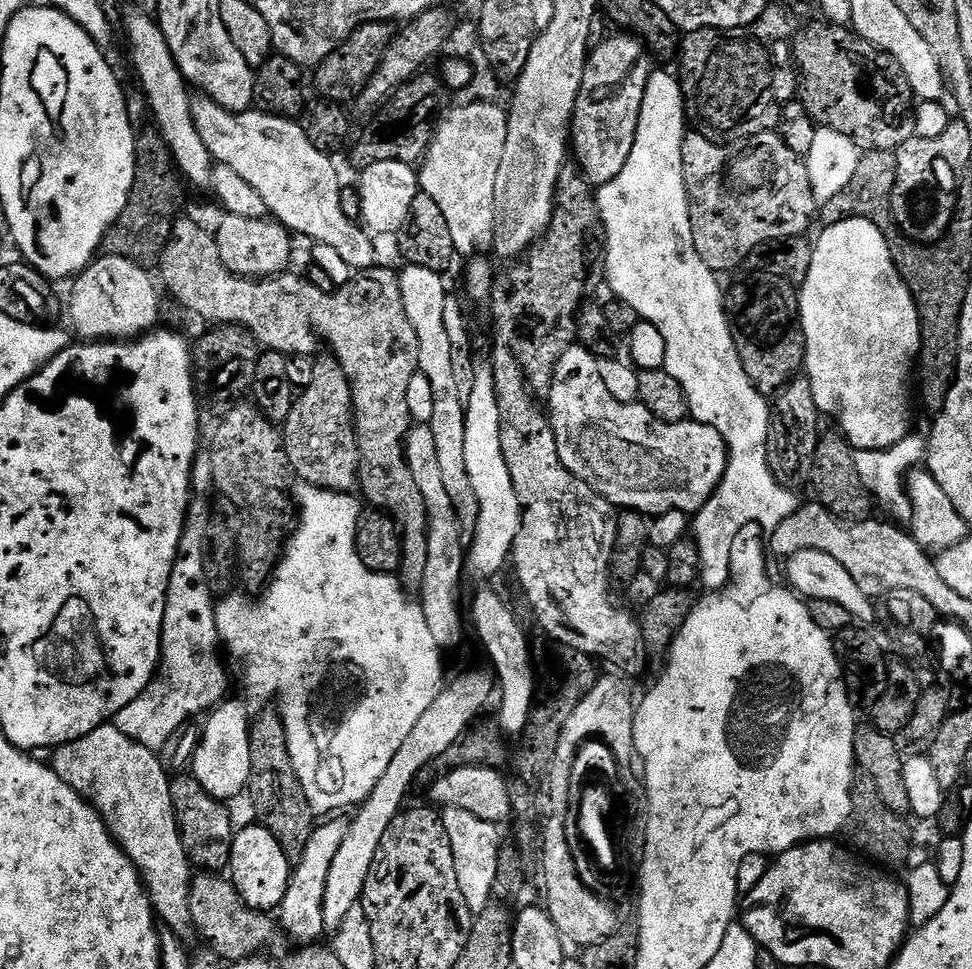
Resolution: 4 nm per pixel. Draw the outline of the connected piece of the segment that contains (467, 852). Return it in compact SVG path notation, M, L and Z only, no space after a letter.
M445 808L442 815L450 846L454 850L454 870L458 874L462 898L466 898L466 906L470 906L474 914L486 910L486 906L494 900L492 887L498 874L498 858L502 847L501 829L482 818L474 818L474 814L469 814L466 810Z

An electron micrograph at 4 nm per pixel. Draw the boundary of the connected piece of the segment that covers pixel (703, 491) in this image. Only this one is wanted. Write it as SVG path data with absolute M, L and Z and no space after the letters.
M573 346L562 354L554 370L554 382L546 401L548 421L552 423L558 442L558 458L582 482L586 482L600 496L605 496L617 509L643 514L666 511L699 512L704 503L716 493L716 487L728 471L728 447L722 434L705 424L689 418L677 424L667 424L639 402L618 402L599 373L599 359L583 346Z

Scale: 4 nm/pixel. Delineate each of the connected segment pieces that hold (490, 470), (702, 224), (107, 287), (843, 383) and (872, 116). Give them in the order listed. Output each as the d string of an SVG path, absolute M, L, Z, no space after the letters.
M480 366L476 369L474 390L464 406L466 414L466 470L470 473L470 486L474 486L474 498L478 498L476 530L470 536L470 551L466 556L469 569L492 576L503 564L509 563L512 547L520 529L518 494L514 494L514 482L502 458L502 430L498 394L494 386L492 369Z
M695 130L685 131L684 141L682 142L682 170L684 171L684 181L686 182L686 190L688 191L688 209L690 210L690 222L692 223L692 233L694 234L694 246L696 247L696 249L698 250L698 254L702 258L702 262L706 262L706 266L710 266L710 270L717 274L723 274L723 272L730 271L731 268L738 267L739 264L742 263L743 260L746 259L747 256L755 250L755 248L760 248L763 246L763 244L770 243L771 240L780 240L780 242L787 242L787 240L789 240L789 238L791 238L792 236L805 235L805 233L809 231L807 228L811 226L812 220L814 224L814 217L817 215L818 212L818 205L816 203L816 199L814 198L814 194L810 190L810 174L808 173L808 165L806 163L805 157L799 156L798 154L794 154L794 150L790 150L790 146L786 146L786 142L780 136L779 131L773 130L770 132L763 132L762 134L758 134L757 136L753 136L743 146L737 147L740 148L737 150L737 152L731 152L731 150L728 148L731 147L721 146L715 140L708 140L707 138L705 138L704 135L702 135L702 133Z
M104 254L93 259L92 263L75 277L71 285L72 297L66 300L67 315L68 312L72 315L72 324L80 335L77 337L84 342L107 342L136 338L153 331L160 320L161 289L154 276L152 281L148 271L145 265L135 264L130 258Z
M862 216L852 220L843 220L837 224L827 225L820 237L815 237L812 261L806 278L798 288L800 298L800 325L804 331L804 363L806 379L814 390L814 402L820 407L825 417L833 416L840 425L839 431L845 440L856 450L882 450L902 442L913 431L912 400L914 404L914 369L920 354L920 311L902 278L896 269L896 260L892 256L892 244L884 237L885 229Z
M823 22L808 24L797 31L792 41L792 63L796 69L798 99L811 114L817 125L846 134L864 152L895 153L912 136L916 135L916 108L912 88L906 82L906 74L880 48L866 42L851 27Z

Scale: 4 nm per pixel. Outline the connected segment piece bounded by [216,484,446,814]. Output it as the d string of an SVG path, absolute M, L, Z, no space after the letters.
M304 484L301 487L299 496L298 492L298 523L295 525L294 531L291 533L290 539L285 543L283 553L280 557L280 563L277 564L275 572L272 573L271 580L268 581L263 589L260 601L256 601L251 595L244 596L228 596L224 601L216 604L216 625L218 626L218 634L220 635L223 647L228 648L245 664L244 680L248 683L248 688L260 700L272 700L275 696L280 696L280 709L278 715L284 721L284 730L286 734L286 746L290 752L290 762L294 766L294 770L298 774L298 778L302 782L302 790L306 790L306 798L310 802L313 813L328 812L324 814L336 814L339 808L352 808L364 803L368 796L374 790L374 786L378 786L378 782L382 778L382 774L386 774L386 766L390 766L390 762L394 762L394 754L398 754L398 750L402 750L402 742L406 742L406 738L410 738L410 734L414 731L414 726L418 726L418 718L422 718L422 714L426 714L426 710L430 710L430 706L434 706L434 698L438 698L441 688L445 687L444 680L444 660L442 650L438 646L438 642L434 642L434 637L430 635L430 629L426 623L426 614L421 610L419 603L409 593L405 592L403 586L400 585L399 579L395 575L382 576L378 572L371 572L362 562L362 558L358 558L356 553L356 531L358 530L358 522L360 521L360 513L362 504L355 495L346 492L331 492L325 488L316 488L313 484Z

